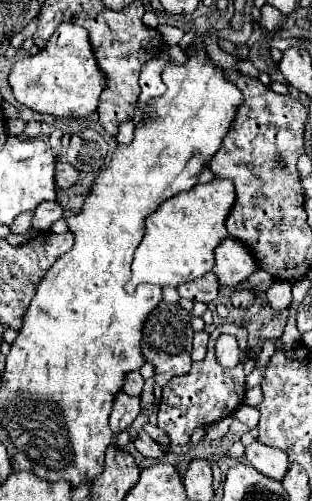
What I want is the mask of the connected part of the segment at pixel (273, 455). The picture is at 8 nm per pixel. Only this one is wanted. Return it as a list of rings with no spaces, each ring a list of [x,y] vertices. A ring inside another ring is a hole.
[[[253,442],[245,448],[245,460],[253,468],[257,468],[261,474],[265,474],[273,480],[283,480],[287,468],[289,468],[289,460],[283,450],[265,446],[261,442]]]

